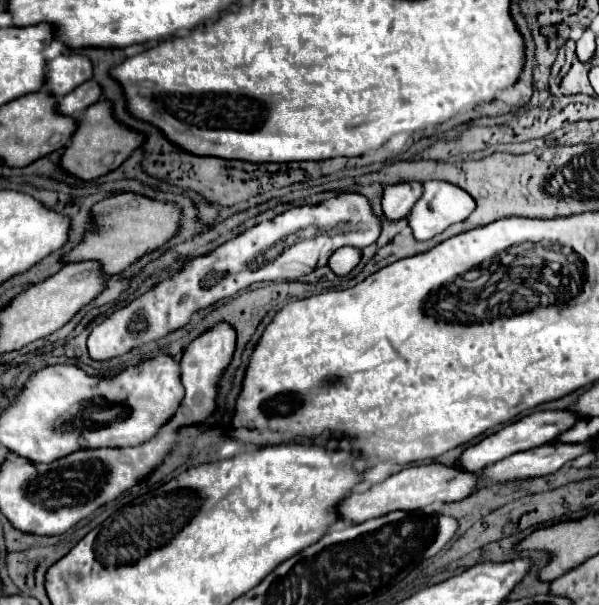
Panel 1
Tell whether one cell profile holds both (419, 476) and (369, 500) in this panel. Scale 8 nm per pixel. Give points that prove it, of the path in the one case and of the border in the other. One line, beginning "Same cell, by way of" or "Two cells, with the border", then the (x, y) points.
Same cell, by way of (409, 480)

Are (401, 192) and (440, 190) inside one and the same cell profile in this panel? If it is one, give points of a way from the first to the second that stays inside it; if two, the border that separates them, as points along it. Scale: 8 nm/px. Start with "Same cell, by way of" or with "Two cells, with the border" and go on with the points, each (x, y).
Two cells, with the border (407, 217), (416, 201), (422, 196), (423, 184)

